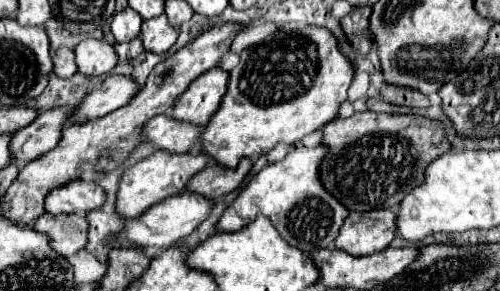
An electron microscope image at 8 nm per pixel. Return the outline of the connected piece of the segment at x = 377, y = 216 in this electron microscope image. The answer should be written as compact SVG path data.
M374 209L366 213L352 211L340 227L336 247L358 257L382 251L396 237L396 217L398 215L392 209Z

